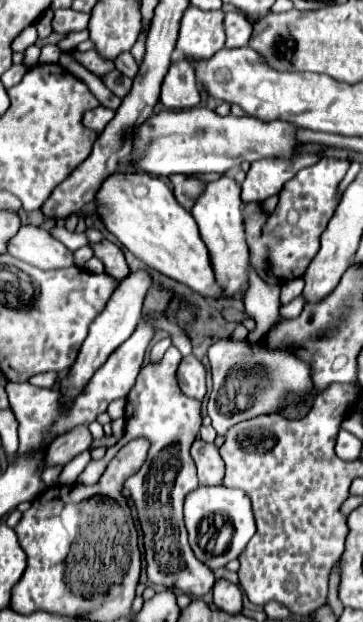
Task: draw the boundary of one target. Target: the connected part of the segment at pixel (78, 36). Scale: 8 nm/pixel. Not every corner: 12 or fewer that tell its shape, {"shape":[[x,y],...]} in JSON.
{"shape":[[88,30],[73,32],[59,44],[63,52],[75,50],[89,39]]}

